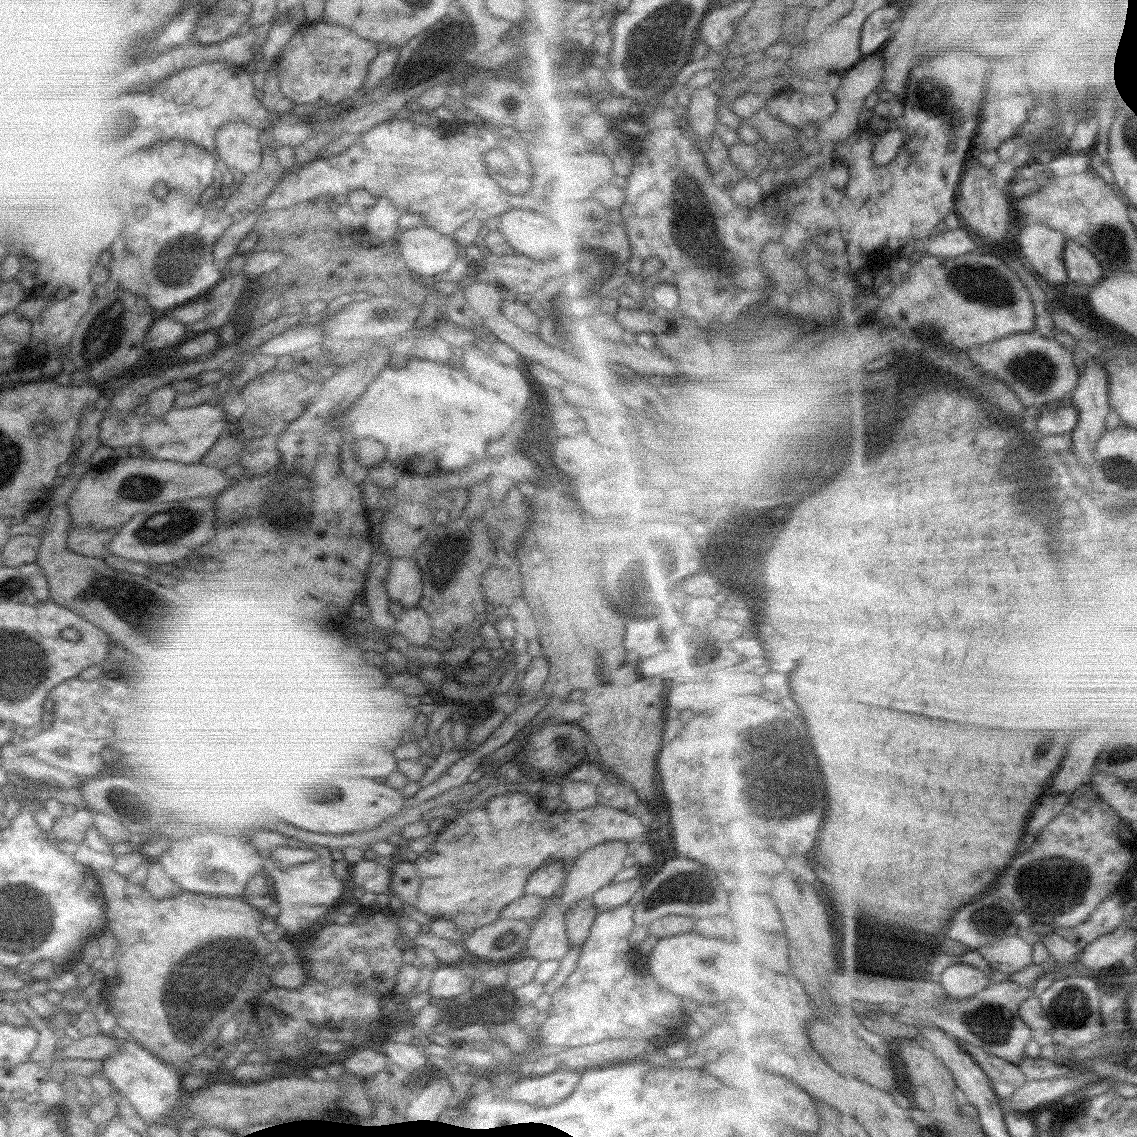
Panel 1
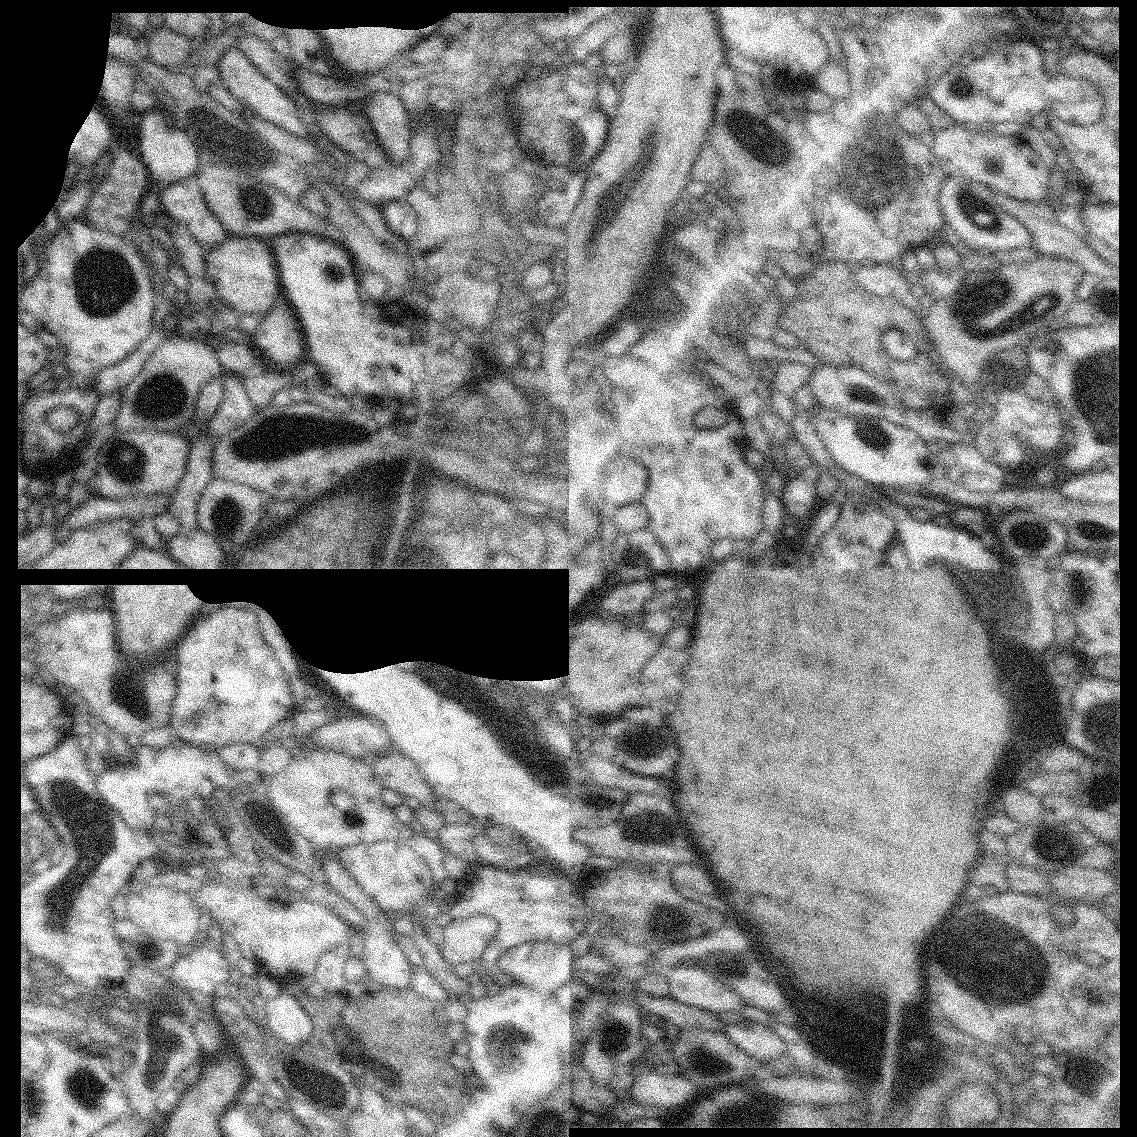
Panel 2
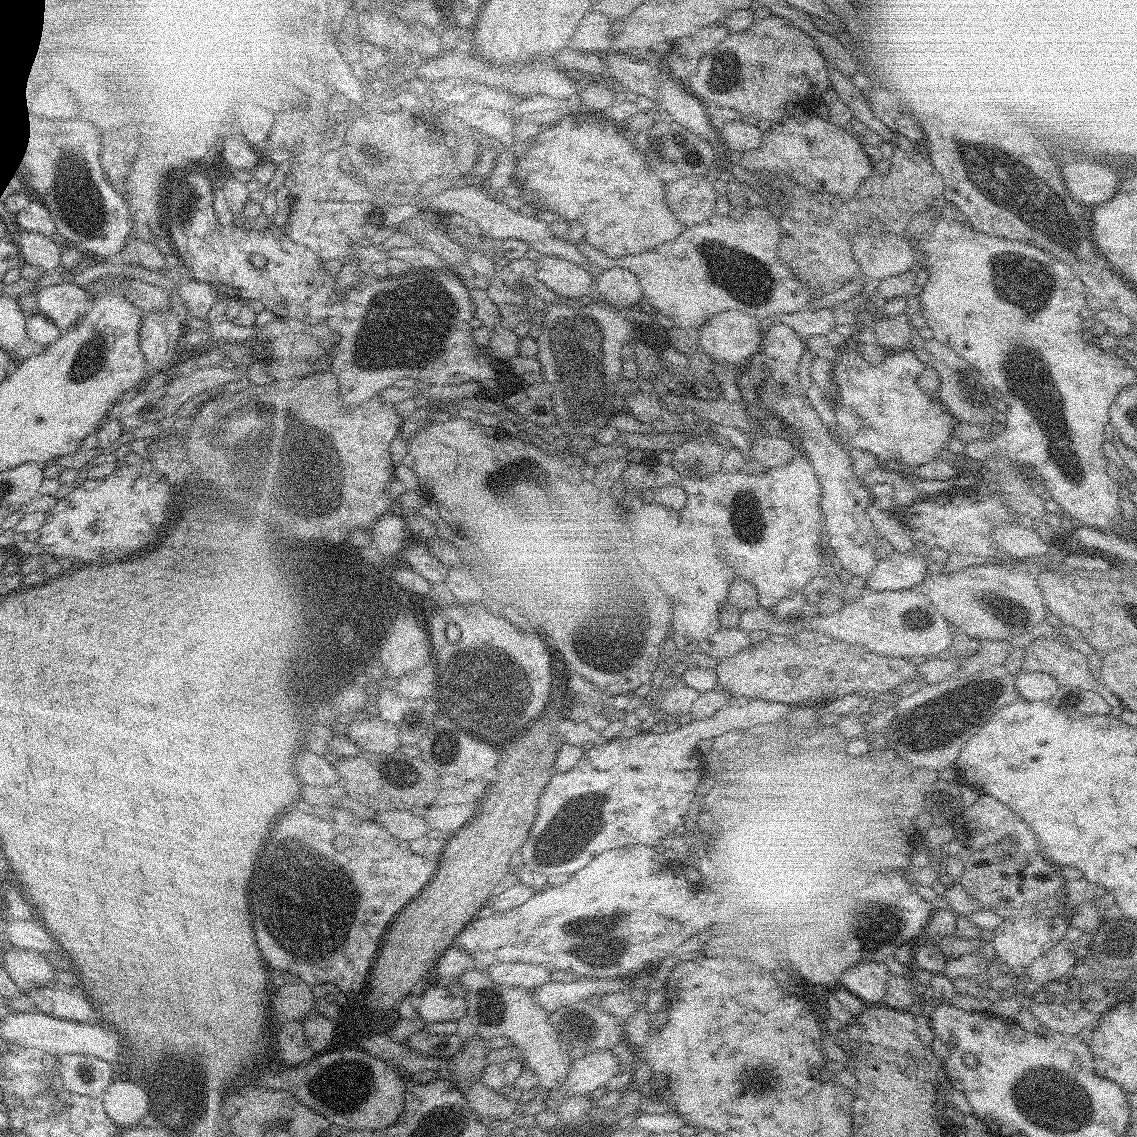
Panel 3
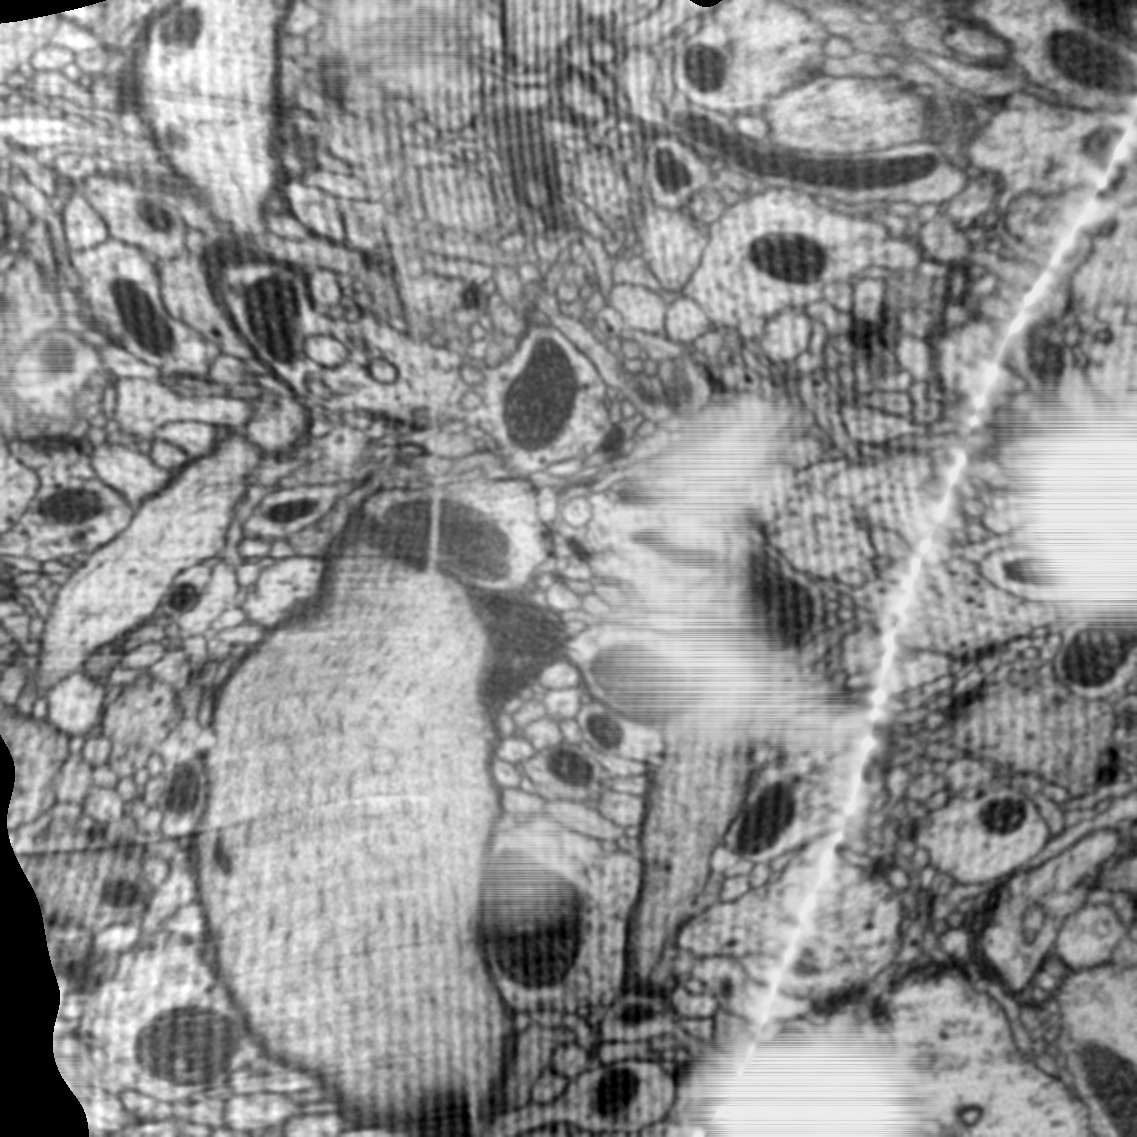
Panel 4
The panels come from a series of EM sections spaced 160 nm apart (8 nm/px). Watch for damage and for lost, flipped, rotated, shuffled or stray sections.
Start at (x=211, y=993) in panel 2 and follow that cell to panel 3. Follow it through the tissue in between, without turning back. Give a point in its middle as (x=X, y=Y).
(x=619, y=287)

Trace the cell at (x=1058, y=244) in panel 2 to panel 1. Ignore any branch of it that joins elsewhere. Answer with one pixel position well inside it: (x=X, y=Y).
(x=90, y=544)

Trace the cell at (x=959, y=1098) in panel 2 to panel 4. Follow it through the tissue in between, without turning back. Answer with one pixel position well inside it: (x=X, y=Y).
(x=571, y=1062)

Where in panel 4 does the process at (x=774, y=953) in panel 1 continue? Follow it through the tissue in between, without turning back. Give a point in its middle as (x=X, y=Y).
(x=549, y=1086)

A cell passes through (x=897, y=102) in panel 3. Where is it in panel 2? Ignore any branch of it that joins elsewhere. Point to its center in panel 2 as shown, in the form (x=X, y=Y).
(x=456, y=838)

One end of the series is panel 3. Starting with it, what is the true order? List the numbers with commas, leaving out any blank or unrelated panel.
3, 4, 1, 2

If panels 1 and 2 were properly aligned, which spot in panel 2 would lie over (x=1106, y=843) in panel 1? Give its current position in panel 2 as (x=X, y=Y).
(x=599, y=880)

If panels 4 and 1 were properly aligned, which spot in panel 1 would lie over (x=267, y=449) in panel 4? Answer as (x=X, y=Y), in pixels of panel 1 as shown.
(x=1000, y=269)

